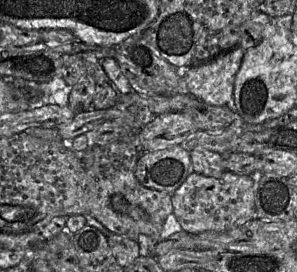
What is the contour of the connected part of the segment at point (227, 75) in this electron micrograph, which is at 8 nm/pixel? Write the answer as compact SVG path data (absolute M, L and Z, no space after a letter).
M235 47L227 52L183 70L185 91L213 106L227 106L234 101L235 76L245 50Z

